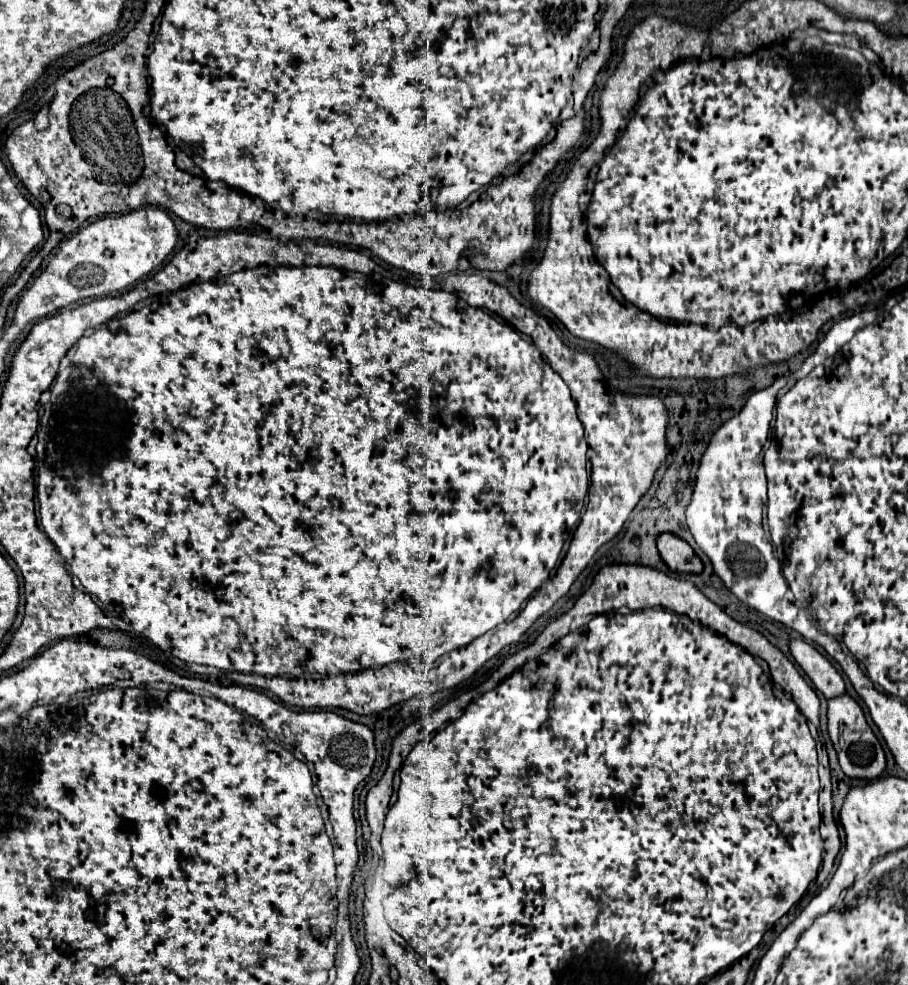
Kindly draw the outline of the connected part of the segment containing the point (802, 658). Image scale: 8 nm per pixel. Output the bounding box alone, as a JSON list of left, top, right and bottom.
[789,640,845,700]

